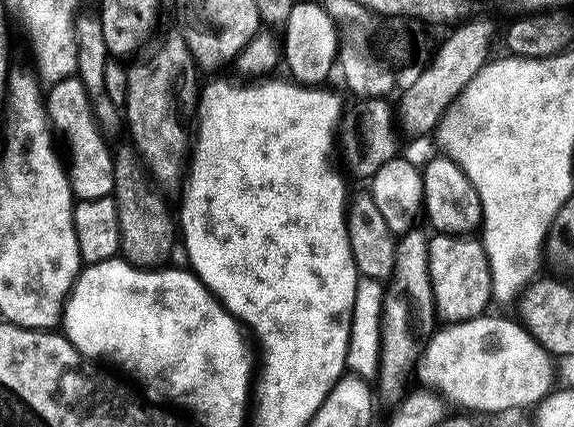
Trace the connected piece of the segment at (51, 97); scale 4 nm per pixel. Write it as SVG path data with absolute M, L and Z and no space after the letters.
M78 77L59 80L47 91L51 126L69 146L67 174L69 187L78 200L110 197L113 194L113 151L105 144L102 128L95 114L95 103L84 81Z

